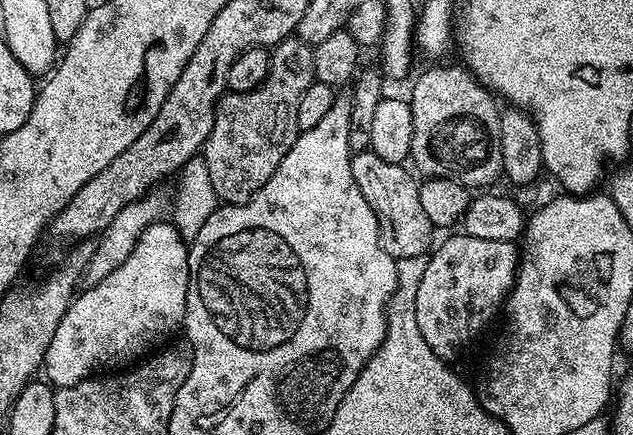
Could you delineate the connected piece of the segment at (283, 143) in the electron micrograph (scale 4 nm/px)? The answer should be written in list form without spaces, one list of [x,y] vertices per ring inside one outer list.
[[[286,39],[271,53],[271,67],[263,84],[246,93],[226,92],[213,111],[211,135],[205,140],[203,156],[211,171],[211,187],[227,205],[245,205],[275,175],[283,155],[291,151],[298,135],[299,98],[315,80],[313,46]]]

